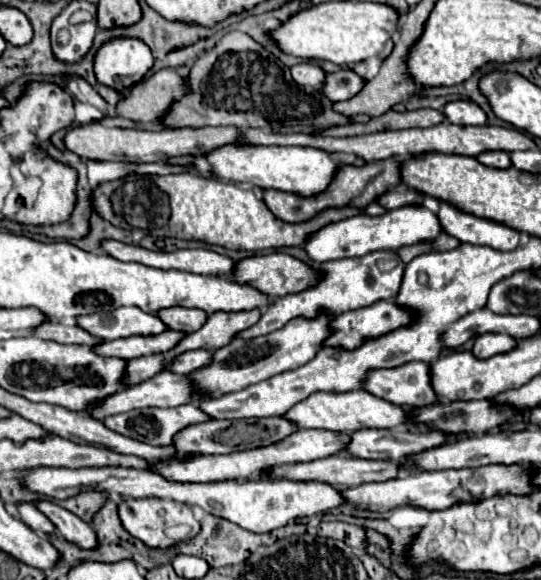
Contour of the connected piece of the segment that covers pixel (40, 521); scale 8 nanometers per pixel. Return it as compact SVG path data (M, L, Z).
M19 502L17 504L17 510L19 510L19 516L21 520L35 532L39 534L53 534L55 532L55 526L49 522L47 516L43 516L33 504L29 502Z

